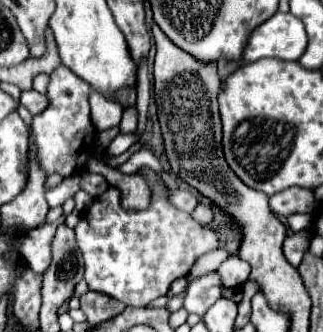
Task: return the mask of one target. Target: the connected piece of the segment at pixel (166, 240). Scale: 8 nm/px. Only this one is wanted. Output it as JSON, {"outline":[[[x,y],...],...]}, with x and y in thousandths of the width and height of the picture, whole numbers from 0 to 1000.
{"outline":[[[344,566],[325,572],[269,627],[269,639],[251,651],[251,669],[232,687],[238,735],[245,735],[257,777],[263,777],[263,843],[269,843],[282,873],[337,886],[393,922],[449,928],[480,898],[517,892],[536,843],[579,831],[585,807],[598,801],[598,789],[622,765],[666,753],[672,747],[672,711],[653,687],[635,687],[635,681],[610,675],[604,663],[591,663],[585,645],[542,633],[517,608],[517,596],[505,596],[505,584],[474,584],[467,620],[449,639],[381,633],[368,614],[368,590],[375,590],[368,572],[344,572]]]}

